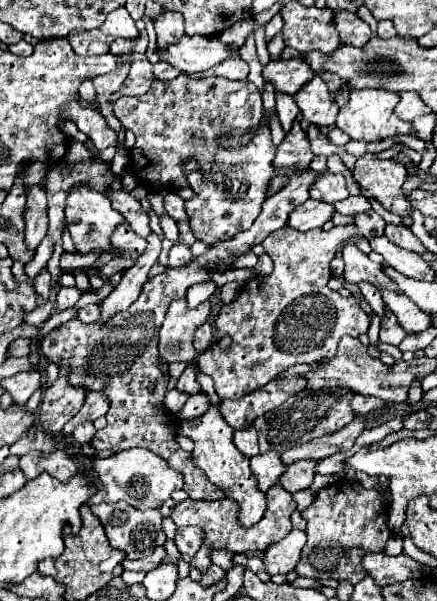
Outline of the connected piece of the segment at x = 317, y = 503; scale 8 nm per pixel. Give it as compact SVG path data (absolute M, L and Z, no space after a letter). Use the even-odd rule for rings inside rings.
M340 479L318 491L312 505L302 511L302 517L308 521L308 541L302 549L296 573L314 579L346 579L354 585L364 579L366 569L362 567L362 555L382 553L390 537L388 503L382 499L382 493L388 493L386 479L378 479L376 489L364 489L356 481Z

